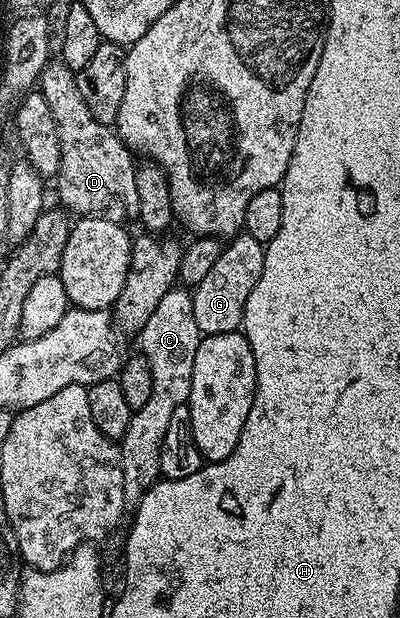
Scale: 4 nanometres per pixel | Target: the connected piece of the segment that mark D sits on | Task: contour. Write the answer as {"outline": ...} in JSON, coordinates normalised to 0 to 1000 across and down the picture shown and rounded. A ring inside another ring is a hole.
{"outline":[[[150,95],[125,97],[103,117],[98,147],[118,160],[118,173],[128,173],[128,186],[138,186],[138,206],[148,212],[153,262],[138,298],[143,298],[143,319],[155,325],[150,330],[193,351],[263,350],[280,358],[310,359],[320,345],[323,350],[340,348],[348,341],[348,309],[338,309],[343,267],[335,249],[275,204],[248,199],[248,193],[228,186],[218,167],[208,167],[208,154],[198,154],[190,117],[165,108],[163,100]]]}

